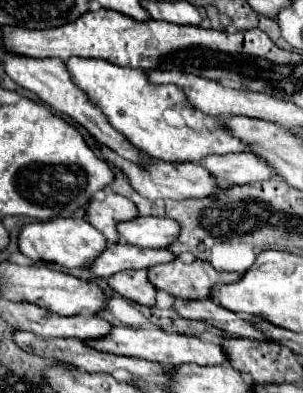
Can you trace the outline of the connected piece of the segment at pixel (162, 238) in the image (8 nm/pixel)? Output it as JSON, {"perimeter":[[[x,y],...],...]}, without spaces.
{"perimeter":[[[136,217],[116,225],[120,241],[136,247],[168,247],[178,237],[178,223],[166,217]]]}

